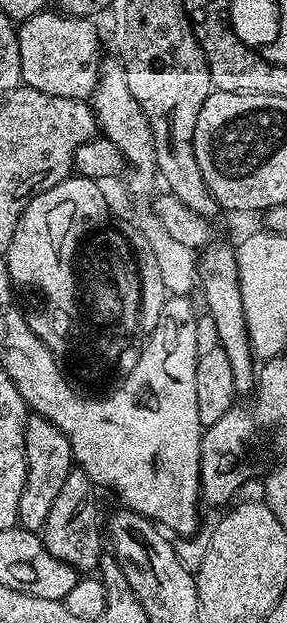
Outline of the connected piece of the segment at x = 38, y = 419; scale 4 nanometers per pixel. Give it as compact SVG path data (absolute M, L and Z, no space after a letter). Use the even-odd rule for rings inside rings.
M30 413L25 424L25 483L19 496L19 512L17 520L22 530L40 532L47 524L47 516L51 512L51 503L61 490L63 480L67 480L69 471L75 463L71 444L51 420L42 414Z

